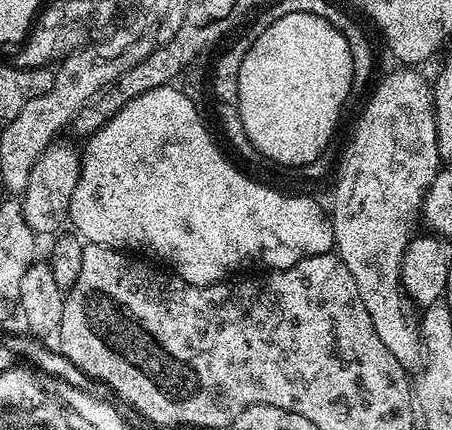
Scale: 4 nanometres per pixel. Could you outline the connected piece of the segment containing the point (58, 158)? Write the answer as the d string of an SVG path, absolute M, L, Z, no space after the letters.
M60 138L48 144L46 150L42 152L34 164L24 191L20 194L23 220L30 226L32 232L40 236L50 233L53 235L63 229L60 227L68 220L70 198L80 177L81 149L77 145L75 148L74 145L67 144L63 139Z

